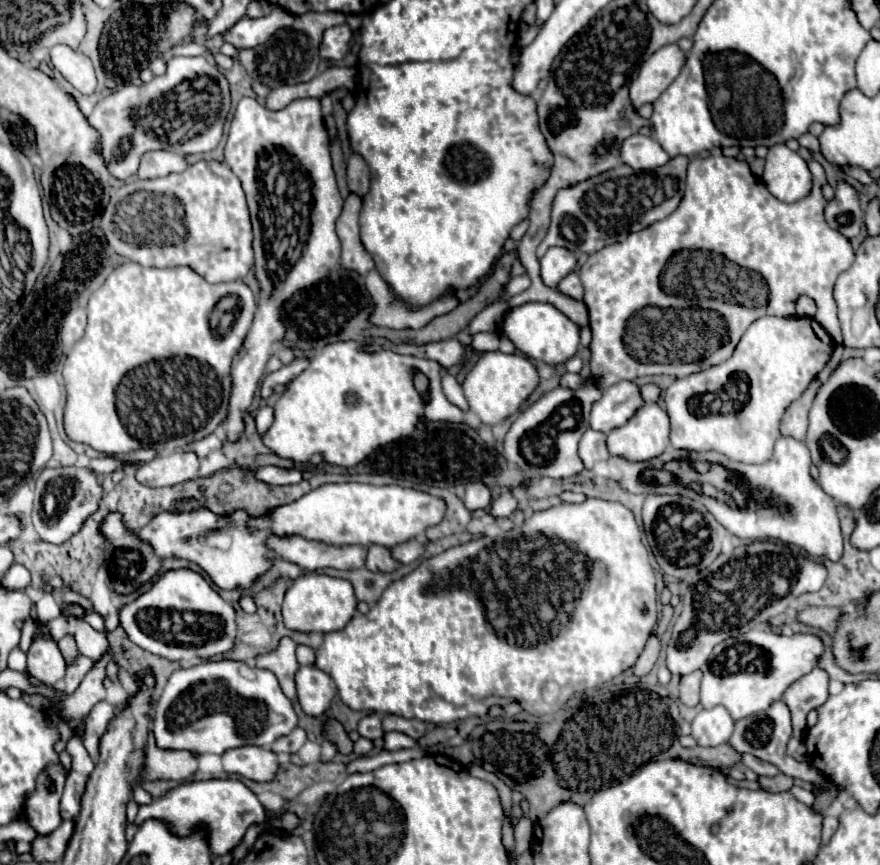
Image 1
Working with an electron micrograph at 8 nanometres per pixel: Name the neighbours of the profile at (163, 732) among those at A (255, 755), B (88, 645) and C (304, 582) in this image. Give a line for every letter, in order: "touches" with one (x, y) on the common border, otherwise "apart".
A: touches (245, 745)
B: apart
C: apart

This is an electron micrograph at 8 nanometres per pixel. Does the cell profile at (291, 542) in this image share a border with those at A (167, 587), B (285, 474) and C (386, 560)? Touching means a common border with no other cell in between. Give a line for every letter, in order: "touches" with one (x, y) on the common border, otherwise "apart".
A: apart
B: apart
C: touches (364, 555)

